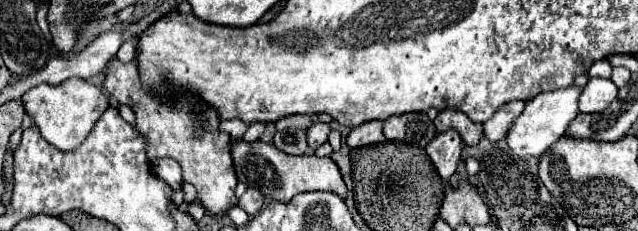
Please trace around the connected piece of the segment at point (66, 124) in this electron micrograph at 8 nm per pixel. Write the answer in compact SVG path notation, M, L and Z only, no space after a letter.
M80 78L64 80L64 84L56 84L56 86L40 84L32 90L28 90L20 98L20 102L22 102L26 114L38 126L42 138L60 150L74 150L94 128L100 114L110 106L108 96L100 88L96 88L88 80L80 80Z

